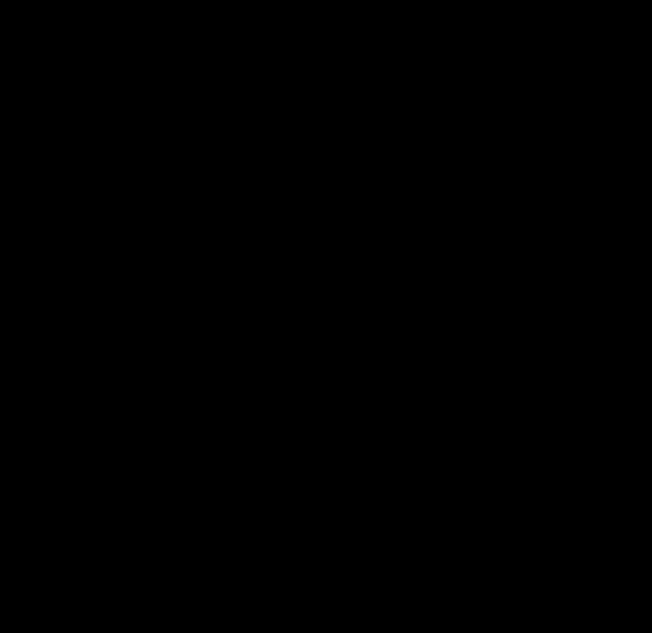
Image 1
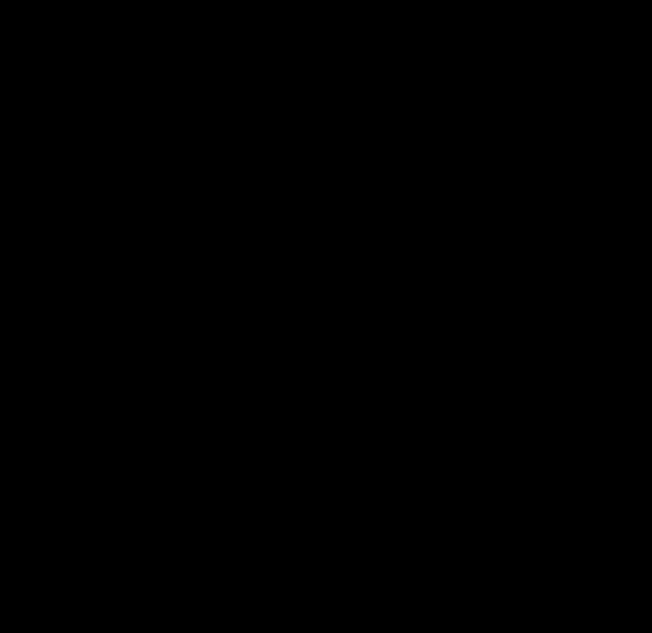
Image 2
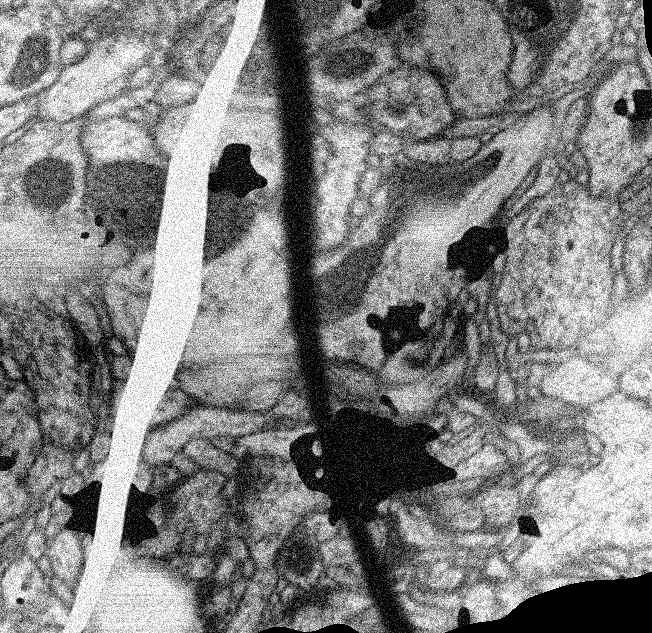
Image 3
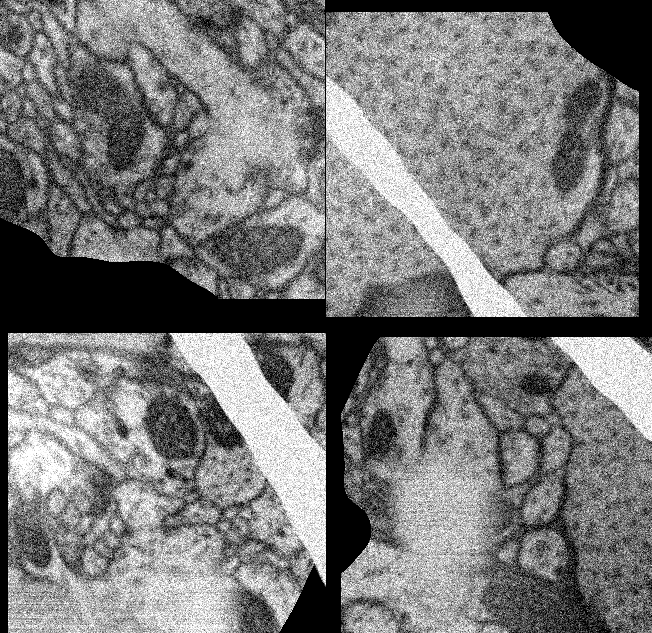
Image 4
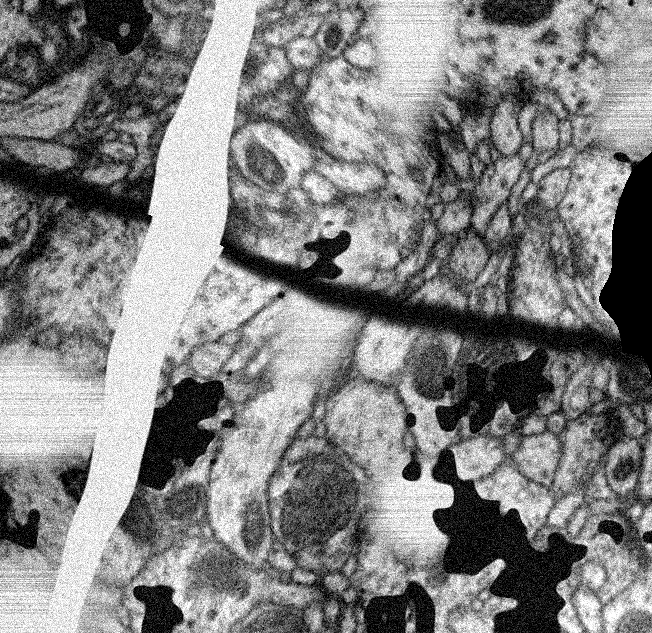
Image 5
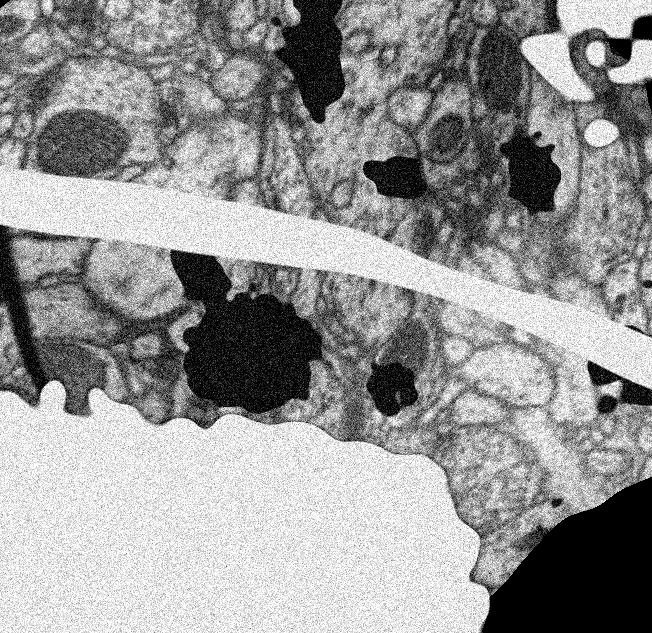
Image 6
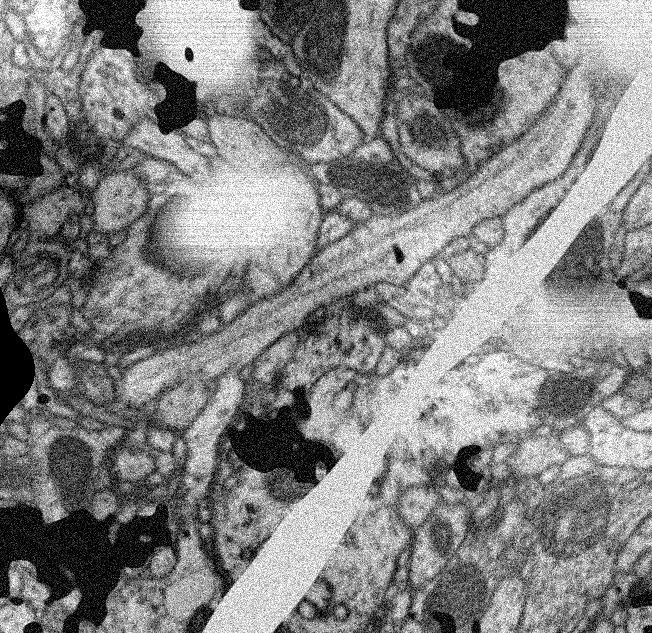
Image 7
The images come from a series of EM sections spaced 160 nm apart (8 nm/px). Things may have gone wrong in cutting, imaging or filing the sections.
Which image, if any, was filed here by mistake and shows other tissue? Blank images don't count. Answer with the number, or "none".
4

